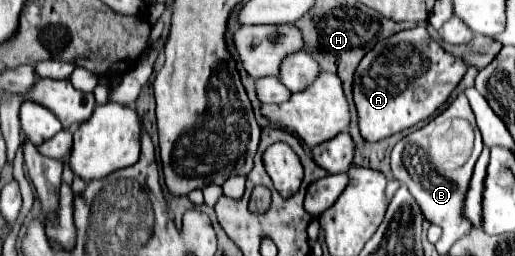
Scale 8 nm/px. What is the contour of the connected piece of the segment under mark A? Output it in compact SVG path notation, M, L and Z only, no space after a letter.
M423 25L399 31L387 41L373 45L353 75L353 103L357 109L359 133L365 141L381 141L429 119L451 95L467 65L445 53L429 39Z

